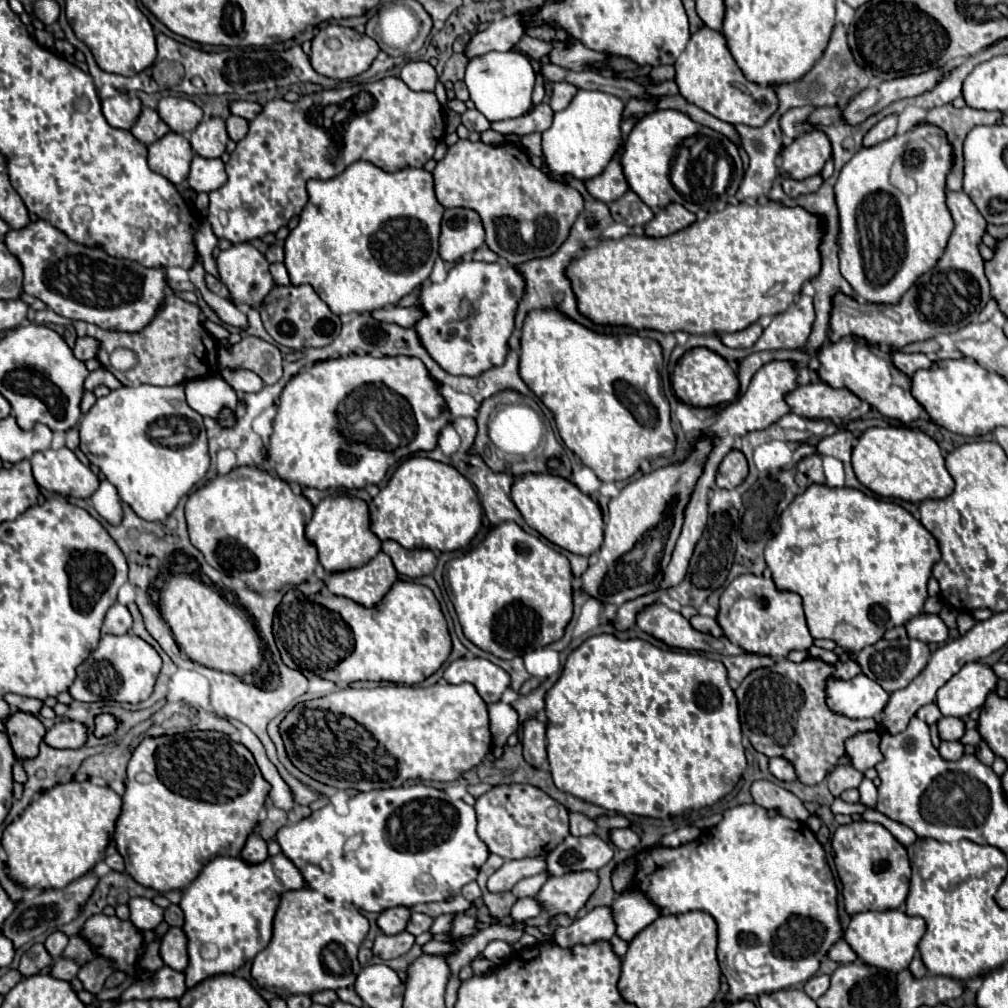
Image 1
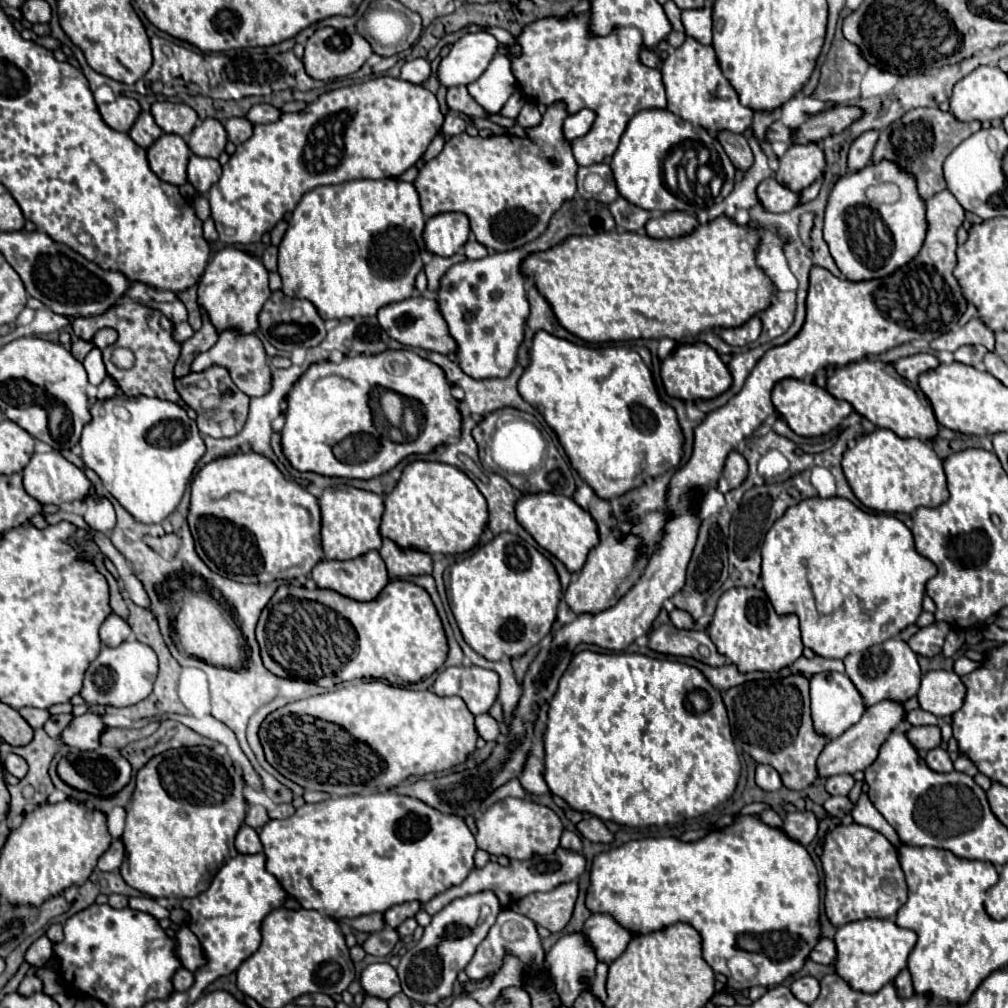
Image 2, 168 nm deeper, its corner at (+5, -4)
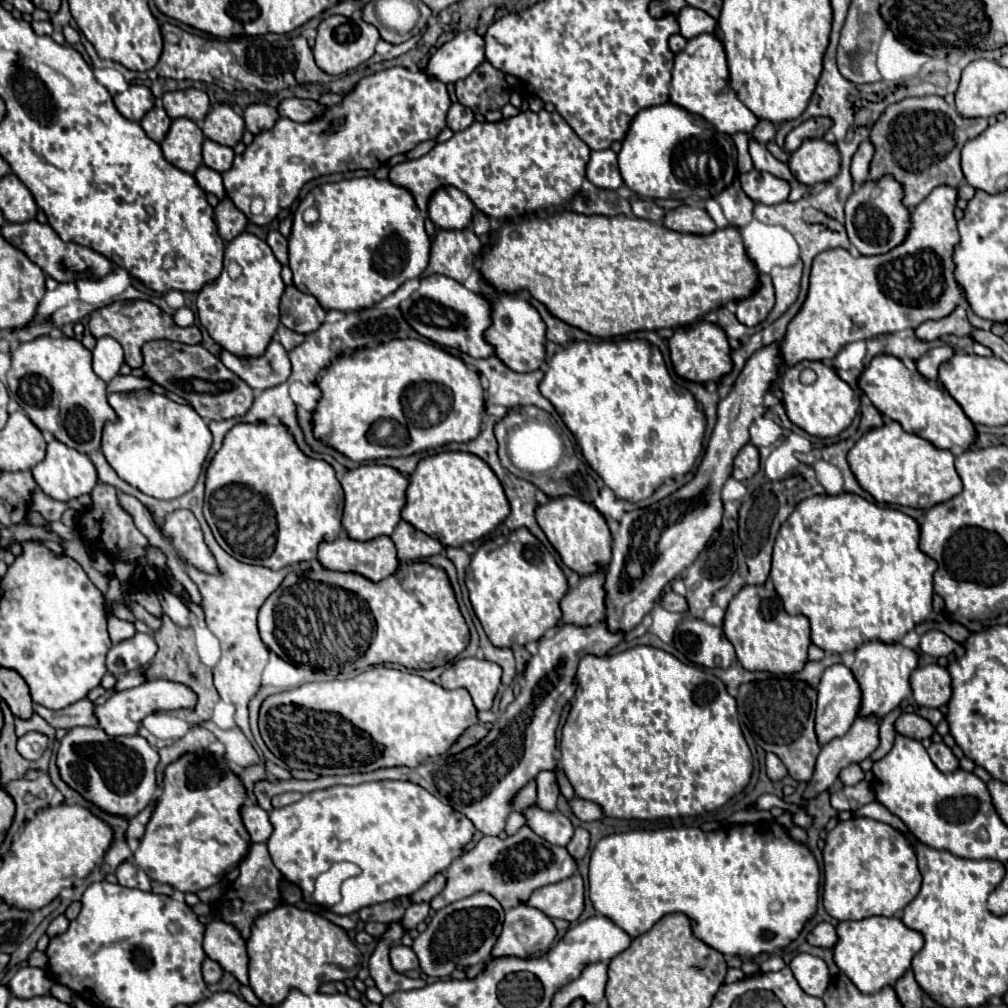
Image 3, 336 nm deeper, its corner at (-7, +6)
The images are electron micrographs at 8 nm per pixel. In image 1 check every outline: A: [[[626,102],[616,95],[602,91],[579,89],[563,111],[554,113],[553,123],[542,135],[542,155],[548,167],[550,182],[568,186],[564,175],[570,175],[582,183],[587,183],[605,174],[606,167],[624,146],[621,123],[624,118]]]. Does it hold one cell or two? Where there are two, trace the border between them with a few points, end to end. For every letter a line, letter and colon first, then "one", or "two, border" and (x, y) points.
A: one

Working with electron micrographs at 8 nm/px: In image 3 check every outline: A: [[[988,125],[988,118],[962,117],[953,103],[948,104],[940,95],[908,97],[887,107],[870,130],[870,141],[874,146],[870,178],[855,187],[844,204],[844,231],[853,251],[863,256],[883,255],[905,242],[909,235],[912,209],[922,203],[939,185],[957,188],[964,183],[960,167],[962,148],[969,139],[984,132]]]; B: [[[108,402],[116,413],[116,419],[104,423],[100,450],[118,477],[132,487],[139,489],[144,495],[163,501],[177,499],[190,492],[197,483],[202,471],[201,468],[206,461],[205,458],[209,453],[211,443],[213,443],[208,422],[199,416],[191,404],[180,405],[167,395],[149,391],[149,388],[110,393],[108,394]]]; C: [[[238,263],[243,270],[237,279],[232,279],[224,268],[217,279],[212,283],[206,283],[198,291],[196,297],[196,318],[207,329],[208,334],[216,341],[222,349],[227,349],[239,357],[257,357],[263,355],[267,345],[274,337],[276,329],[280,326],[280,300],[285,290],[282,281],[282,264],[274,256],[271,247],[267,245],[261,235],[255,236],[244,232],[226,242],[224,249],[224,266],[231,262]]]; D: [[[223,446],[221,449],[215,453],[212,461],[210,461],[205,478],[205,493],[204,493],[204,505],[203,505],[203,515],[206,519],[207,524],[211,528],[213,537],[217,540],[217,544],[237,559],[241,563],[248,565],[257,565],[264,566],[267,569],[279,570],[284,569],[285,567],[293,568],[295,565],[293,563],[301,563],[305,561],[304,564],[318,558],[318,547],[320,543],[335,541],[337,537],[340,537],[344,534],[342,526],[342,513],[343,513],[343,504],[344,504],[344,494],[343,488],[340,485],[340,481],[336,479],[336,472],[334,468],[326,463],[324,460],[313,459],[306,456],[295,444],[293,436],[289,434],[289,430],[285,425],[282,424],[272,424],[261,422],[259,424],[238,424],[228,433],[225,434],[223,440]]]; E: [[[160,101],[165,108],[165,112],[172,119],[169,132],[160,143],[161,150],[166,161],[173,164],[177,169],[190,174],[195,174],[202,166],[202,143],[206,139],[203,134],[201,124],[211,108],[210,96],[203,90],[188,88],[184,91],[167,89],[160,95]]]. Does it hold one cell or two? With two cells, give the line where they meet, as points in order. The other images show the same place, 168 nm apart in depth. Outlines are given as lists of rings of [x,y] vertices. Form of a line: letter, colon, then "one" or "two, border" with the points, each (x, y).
A: two, border (870, 178), (875, 180), (884, 173), (892, 175), (904, 190), (902, 201), (911, 209)
B: one
C: one
D: one
E: two, border (172, 120), (186, 117), (200, 125)

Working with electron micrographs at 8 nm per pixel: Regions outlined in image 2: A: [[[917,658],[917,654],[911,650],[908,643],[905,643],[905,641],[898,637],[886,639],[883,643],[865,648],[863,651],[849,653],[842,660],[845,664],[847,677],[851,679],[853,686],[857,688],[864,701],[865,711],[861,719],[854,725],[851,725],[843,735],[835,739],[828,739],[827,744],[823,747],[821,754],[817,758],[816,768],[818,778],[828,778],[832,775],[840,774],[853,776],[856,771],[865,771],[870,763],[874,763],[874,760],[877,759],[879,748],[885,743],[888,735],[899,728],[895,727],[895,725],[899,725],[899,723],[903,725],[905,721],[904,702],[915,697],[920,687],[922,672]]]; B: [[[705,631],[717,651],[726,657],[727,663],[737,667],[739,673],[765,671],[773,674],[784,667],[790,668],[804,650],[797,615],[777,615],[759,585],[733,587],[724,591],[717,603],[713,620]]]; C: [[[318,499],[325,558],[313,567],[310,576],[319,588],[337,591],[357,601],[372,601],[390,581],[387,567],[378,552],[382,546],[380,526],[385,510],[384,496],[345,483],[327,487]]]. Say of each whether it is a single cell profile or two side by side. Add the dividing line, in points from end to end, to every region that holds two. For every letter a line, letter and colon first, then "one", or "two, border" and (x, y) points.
A: two, border (903, 703), (885, 699), (865, 708)
B: one
C: two, border (377, 550), (372, 549), (353, 558), (343, 560), (325, 558)

